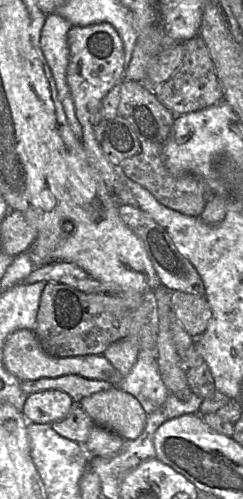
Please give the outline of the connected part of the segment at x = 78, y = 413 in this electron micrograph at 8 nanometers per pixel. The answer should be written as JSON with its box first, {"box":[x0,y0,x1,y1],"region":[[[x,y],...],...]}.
{"box":[52,405,100,444],"region":[[[76,405],[64,419],[54,422],[52,426],[61,436],[84,444],[89,440],[95,428],[100,427],[80,405]]]}

